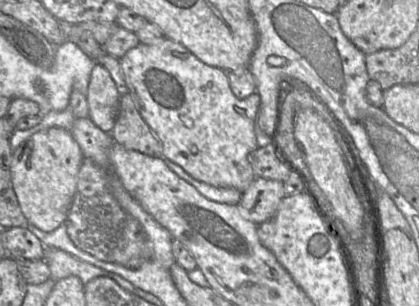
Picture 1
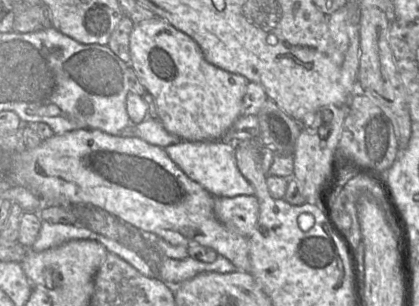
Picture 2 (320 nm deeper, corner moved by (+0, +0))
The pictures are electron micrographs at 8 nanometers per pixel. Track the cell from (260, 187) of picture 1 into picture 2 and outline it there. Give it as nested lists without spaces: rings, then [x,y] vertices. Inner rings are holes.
[[[255,195],[214,197],[214,213],[227,228],[248,238],[259,218],[258,199]]]

